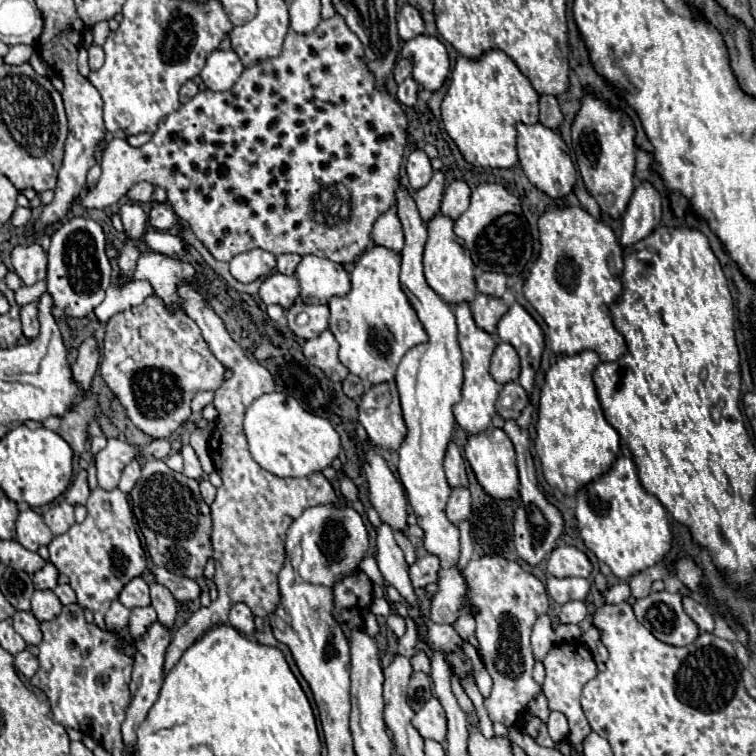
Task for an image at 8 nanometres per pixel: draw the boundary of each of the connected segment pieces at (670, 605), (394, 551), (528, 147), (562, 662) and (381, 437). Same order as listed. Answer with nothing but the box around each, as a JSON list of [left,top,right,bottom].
[[633,592,699,646],[377,524,417,604],[517,124,577,200],[543,644,597,754],[359,382,407,450]]

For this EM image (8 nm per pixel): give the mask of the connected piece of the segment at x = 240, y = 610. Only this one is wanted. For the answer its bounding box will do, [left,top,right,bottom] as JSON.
[229,604,255,636]

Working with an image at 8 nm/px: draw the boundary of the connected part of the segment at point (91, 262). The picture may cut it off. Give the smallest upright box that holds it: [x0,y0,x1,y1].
[47,218,111,318]

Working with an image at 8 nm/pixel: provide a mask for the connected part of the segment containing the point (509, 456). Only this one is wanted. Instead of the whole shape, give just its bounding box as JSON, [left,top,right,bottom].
[465,428,519,500]

